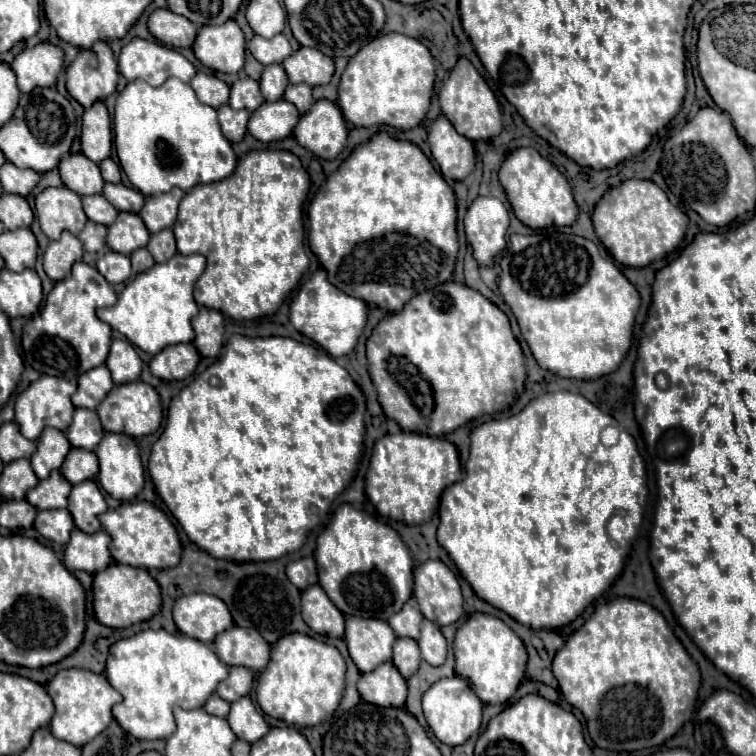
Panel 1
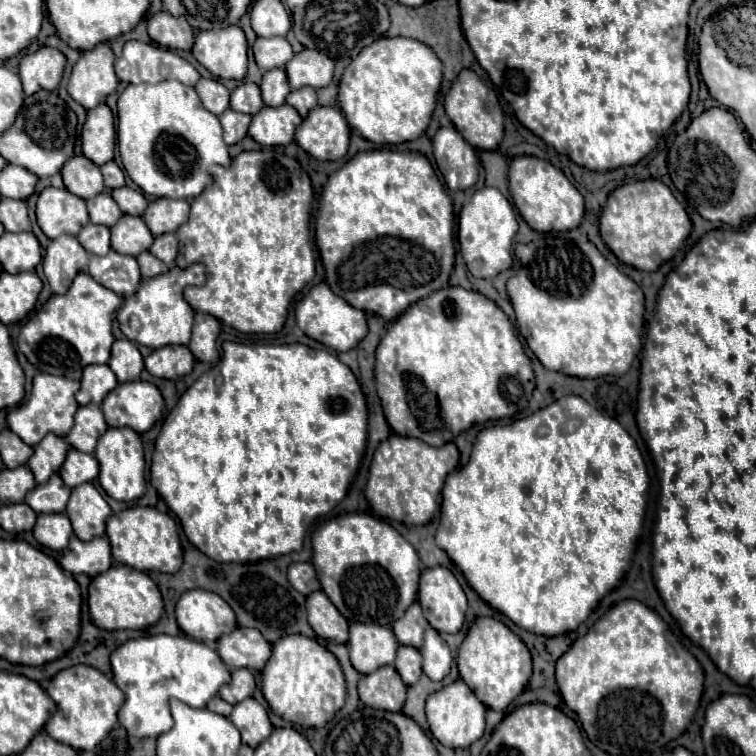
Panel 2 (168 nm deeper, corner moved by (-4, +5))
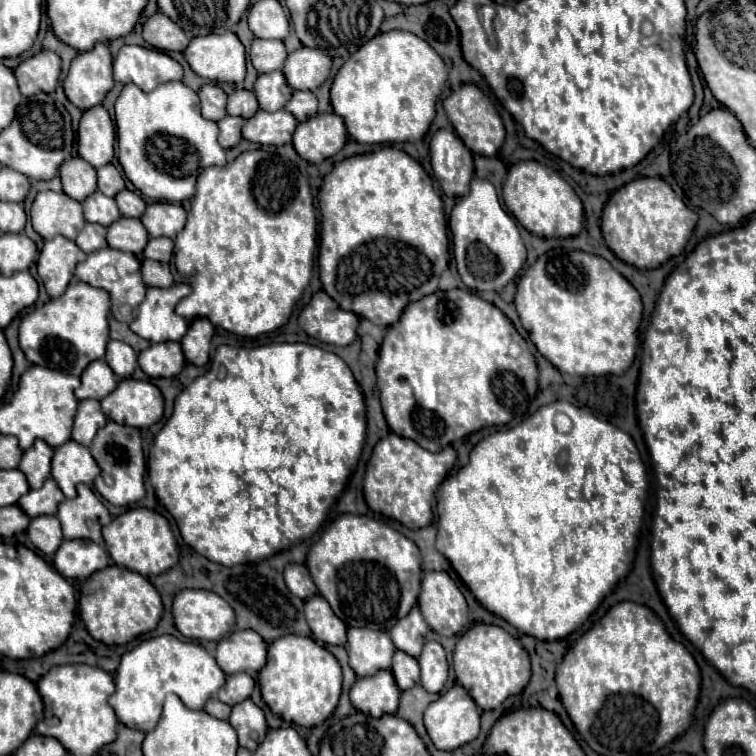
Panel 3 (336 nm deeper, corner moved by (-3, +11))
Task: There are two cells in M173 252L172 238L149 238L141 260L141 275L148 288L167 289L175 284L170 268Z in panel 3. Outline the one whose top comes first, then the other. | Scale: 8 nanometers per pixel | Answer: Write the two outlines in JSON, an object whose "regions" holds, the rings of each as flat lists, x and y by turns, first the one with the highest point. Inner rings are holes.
{"regions":[[[157,237,149,238,142,258,148,258,160,263,170,264,174,252,174,243,172,238]],[[148,258,141,260,141,275,148,288,167,289,175,284,171,275,170,264,160,263]]]}

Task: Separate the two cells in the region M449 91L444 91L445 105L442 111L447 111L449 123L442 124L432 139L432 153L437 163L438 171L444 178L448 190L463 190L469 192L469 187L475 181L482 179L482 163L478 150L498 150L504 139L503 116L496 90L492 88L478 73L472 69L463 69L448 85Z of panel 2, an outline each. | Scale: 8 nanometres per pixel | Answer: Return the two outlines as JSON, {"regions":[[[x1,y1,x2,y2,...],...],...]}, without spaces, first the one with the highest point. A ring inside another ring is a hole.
{"regions":[[[463,69,448,86,451,89,444,91,445,105,442,108,442,111,447,111,449,115,447,121,454,125,465,138,465,142,476,150,498,150,504,139,506,123,503,124,503,116,506,117,506,113,502,110,496,90,472,69]],[[451,123,442,124,432,139,432,153,437,163,438,171,444,178,445,187,448,190,463,190,469,192,469,187,475,185,475,181,482,179,482,163,478,156,478,150,469,146,461,132]]]}

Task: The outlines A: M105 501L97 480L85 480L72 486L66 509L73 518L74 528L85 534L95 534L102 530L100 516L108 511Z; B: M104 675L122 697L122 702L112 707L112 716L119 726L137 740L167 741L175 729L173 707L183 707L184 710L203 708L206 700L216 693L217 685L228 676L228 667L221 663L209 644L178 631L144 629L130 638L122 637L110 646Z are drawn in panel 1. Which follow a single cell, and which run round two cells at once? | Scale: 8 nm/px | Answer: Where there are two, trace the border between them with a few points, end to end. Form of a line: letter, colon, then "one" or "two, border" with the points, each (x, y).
A: one
B: one

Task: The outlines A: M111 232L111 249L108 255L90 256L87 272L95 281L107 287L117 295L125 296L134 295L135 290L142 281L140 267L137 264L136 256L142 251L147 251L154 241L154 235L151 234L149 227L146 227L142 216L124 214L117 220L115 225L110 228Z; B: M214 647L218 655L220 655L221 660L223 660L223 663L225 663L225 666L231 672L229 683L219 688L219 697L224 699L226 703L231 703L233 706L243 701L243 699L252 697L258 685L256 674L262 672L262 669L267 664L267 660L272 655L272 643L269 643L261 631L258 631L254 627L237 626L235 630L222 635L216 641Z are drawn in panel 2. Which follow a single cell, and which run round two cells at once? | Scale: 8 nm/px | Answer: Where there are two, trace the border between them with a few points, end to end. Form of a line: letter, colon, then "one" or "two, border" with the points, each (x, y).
A: two, border (111, 248), (123, 253), (135, 257)
B: two, border (230, 670), (245, 667), (256, 673)

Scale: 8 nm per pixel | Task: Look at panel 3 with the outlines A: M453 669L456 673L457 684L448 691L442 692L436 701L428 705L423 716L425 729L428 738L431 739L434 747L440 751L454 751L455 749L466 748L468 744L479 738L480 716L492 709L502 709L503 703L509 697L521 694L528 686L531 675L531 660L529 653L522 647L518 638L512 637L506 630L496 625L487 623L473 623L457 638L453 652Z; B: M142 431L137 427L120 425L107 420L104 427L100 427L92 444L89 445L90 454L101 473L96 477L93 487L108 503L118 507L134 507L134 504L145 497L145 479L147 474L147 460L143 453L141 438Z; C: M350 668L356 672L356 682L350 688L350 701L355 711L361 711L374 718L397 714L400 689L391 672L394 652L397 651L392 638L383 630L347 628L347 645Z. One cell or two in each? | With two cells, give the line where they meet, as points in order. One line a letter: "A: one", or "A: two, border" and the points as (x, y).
A: two, border (457, 684), (460, 684), (467, 691), (482, 714)
B: one
C: two, border (390, 670), (381, 669), (369, 676), (357, 678)

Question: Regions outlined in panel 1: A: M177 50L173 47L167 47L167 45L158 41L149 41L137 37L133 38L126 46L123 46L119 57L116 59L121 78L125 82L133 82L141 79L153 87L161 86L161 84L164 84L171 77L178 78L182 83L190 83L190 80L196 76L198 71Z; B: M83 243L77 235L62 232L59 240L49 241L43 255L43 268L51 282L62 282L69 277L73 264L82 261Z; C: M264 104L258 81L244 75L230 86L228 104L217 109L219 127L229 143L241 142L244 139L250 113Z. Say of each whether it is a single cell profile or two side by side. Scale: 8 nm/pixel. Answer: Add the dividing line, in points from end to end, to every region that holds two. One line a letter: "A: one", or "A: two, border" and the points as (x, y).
A: one
B: one
C: two, border (227, 105), (234, 109), (244, 108), (249, 113)

